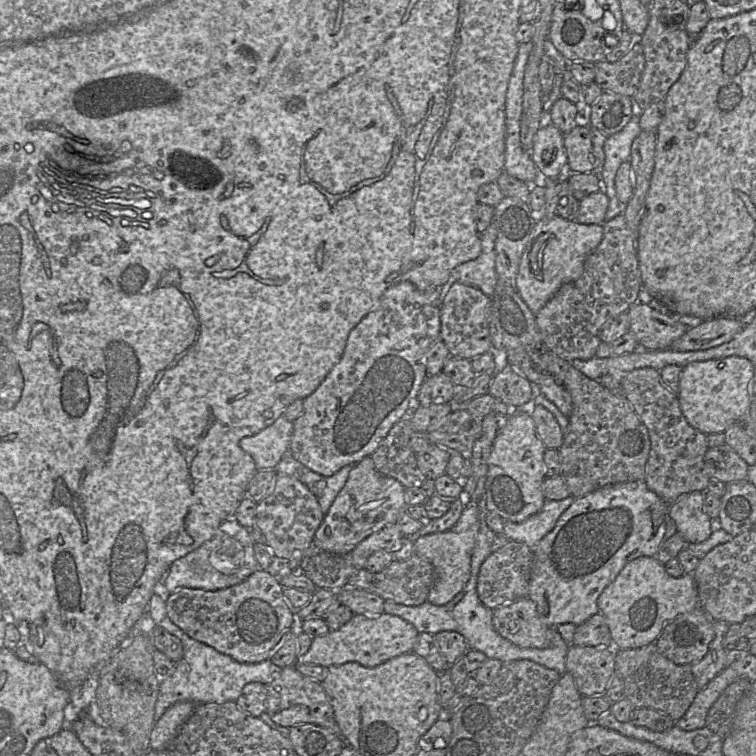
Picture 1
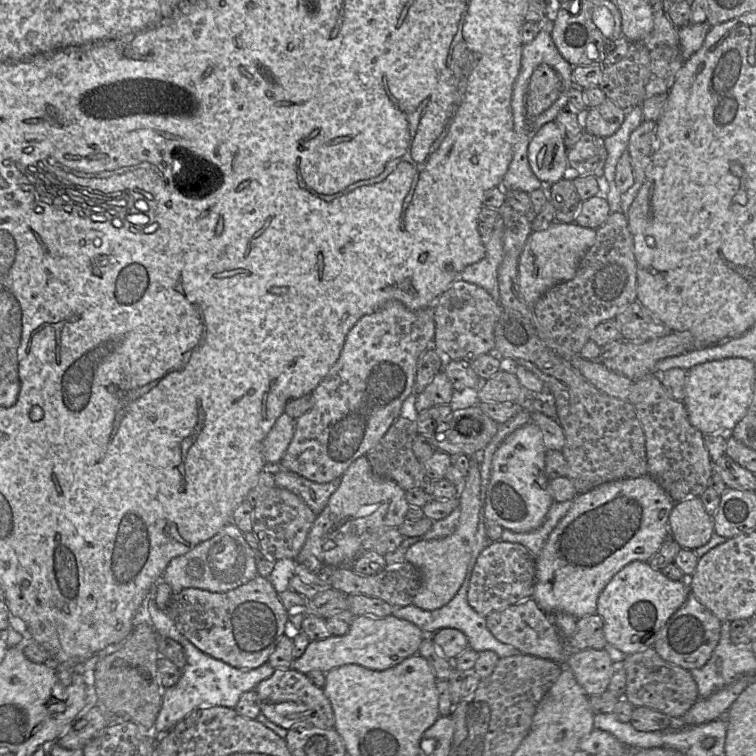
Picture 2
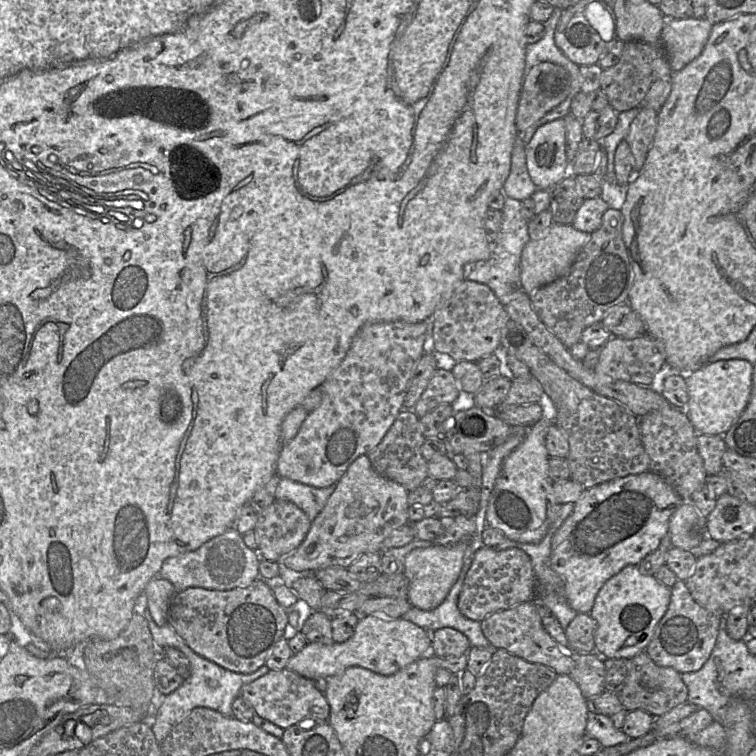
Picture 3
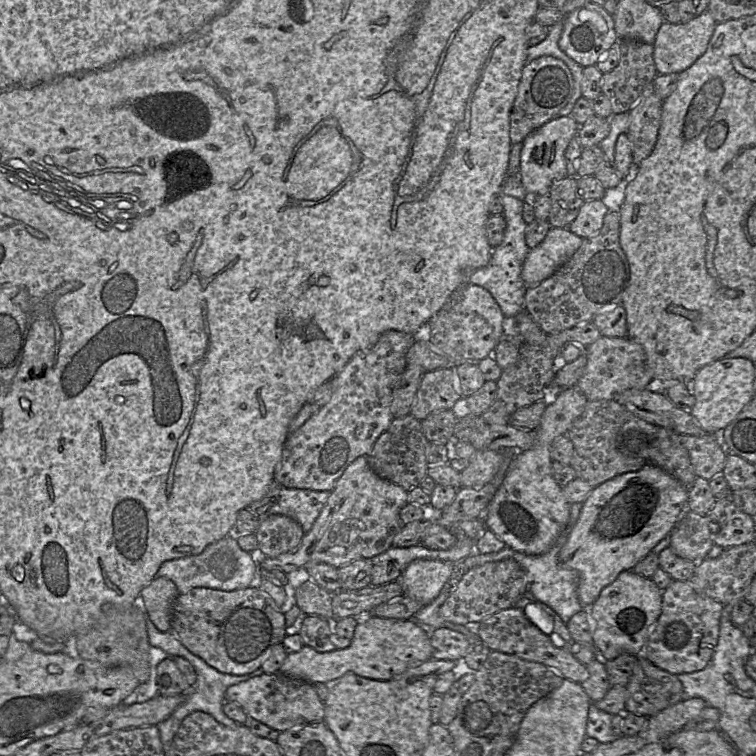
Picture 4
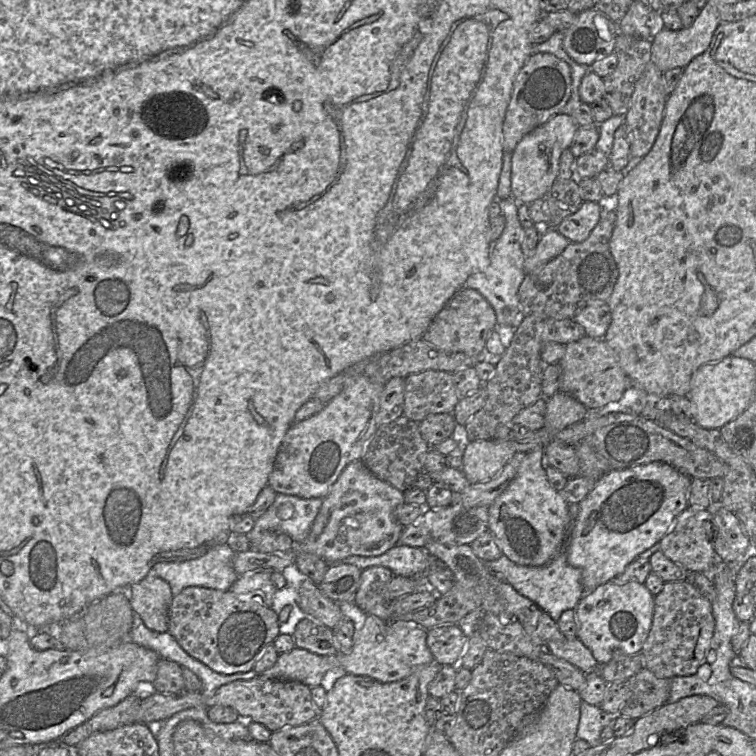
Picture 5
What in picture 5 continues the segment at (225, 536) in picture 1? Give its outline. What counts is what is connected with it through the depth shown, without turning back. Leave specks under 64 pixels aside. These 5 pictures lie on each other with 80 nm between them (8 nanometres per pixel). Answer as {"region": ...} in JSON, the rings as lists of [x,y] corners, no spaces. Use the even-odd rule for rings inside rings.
{"region":[[[223,543],[195,559],[157,563],[152,566],[147,576],[167,581],[173,596],[192,586],[228,591],[239,577],[233,567],[235,554]]]}

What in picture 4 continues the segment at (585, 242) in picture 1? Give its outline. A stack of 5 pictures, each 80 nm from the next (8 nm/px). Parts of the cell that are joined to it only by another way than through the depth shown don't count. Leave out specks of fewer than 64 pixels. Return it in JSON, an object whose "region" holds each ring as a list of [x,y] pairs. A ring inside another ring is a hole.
{"region":[[[551,227],[544,240],[529,250],[521,276],[528,287],[535,287],[566,263],[582,245],[583,238],[568,228]]]}

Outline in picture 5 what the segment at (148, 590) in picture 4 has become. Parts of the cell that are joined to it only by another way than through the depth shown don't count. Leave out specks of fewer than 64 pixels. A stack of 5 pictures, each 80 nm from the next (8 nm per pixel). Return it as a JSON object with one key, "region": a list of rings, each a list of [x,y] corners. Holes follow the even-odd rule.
{"region":[[[146,576],[127,589],[127,598],[133,612],[149,630],[159,633],[168,630],[168,608],[173,594],[167,581]]]}

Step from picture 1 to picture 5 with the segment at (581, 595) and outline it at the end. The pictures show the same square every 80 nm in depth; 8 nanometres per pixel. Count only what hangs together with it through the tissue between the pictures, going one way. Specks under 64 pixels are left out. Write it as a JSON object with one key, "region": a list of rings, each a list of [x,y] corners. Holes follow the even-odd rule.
{"region":[[[660,461],[639,464],[629,468],[612,469],[604,474],[599,480],[597,480],[593,489],[587,494],[587,496],[583,500],[579,502],[580,511],[576,520],[572,523],[570,529],[568,529],[568,538],[565,541],[564,547],[567,562],[570,565],[580,569],[582,572],[582,584],[584,594],[590,593],[599,585],[605,584],[608,581],[617,578],[625,570],[625,568],[631,562],[633,562],[642,552],[652,547],[655,543],[659,543],[662,537],[673,526],[677,517],[688,507],[690,484],[690,476],[688,476],[681,470],[673,467],[672,465]]]}

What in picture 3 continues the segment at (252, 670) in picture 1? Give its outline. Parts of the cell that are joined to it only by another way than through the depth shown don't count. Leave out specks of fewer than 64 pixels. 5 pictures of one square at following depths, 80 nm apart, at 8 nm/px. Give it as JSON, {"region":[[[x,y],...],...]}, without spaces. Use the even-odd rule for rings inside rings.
{"region":[[[147,607],[143,614],[147,620],[156,647],[159,650],[167,646],[175,647],[187,657],[190,663],[190,674],[184,679],[182,684],[175,691],[162,696],[155,702],[151,727],[159,747],[169,732],[196,707],[210,708],[224,716],[231,717],[232,703],[239,696],[241,687],[269,672],[269,668],[265,665],[248,674],[237,673],[222,668],[195,653],[168,623],[162,626],[157,625],[152,619]]]}

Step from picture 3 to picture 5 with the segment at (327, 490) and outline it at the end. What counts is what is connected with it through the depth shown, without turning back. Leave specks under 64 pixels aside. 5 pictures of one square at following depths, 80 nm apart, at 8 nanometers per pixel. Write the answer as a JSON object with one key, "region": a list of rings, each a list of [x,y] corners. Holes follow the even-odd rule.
{"region":[[[277,493],[273,504],[255,520],[253,529],[245,535],[251,546],[255,534],[266,530],[287,534],[295,544],[301,544],[308,537],[322,503],[323,498]]]}

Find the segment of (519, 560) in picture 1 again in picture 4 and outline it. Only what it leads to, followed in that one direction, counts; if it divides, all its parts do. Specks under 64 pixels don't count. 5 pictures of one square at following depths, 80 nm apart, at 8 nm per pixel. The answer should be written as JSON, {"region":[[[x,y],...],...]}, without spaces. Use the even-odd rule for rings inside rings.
{"region":[[[514,559],[488,562],[468,570],[441,605],[440,616],[454,624],[480,623],[490,615],[513,607],[528,590],[524,568]]]}

